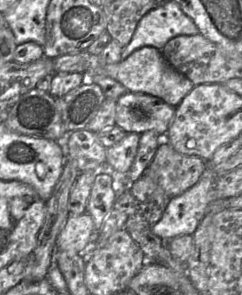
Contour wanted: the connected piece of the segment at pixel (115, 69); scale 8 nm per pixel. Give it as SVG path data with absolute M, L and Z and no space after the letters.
M153 46L135 50L125 60L115 64L104 63L99 55L90 55L87 70L83 73L83 84L93 84L94 76L110 77L121 83L127 91L145 93L162 99L176 107L195 86L185 75L175 70L164 58L161 51Z

